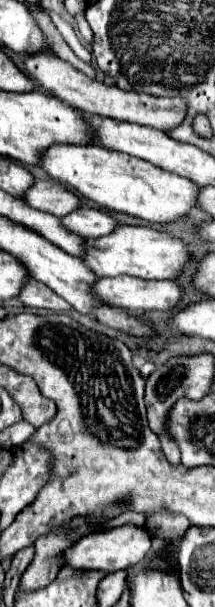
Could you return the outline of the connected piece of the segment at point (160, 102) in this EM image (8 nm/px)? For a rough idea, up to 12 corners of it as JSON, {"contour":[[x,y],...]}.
{"contour":[[56,55],[24,57],[44,89],[90,115],[164,133],[188,101],[106,87]]}

